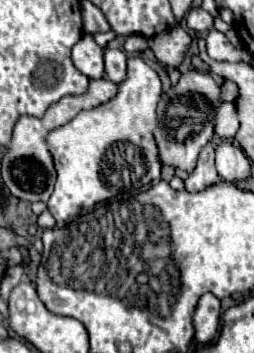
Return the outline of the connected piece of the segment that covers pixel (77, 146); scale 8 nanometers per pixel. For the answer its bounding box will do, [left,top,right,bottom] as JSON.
[47,57,161,221]

